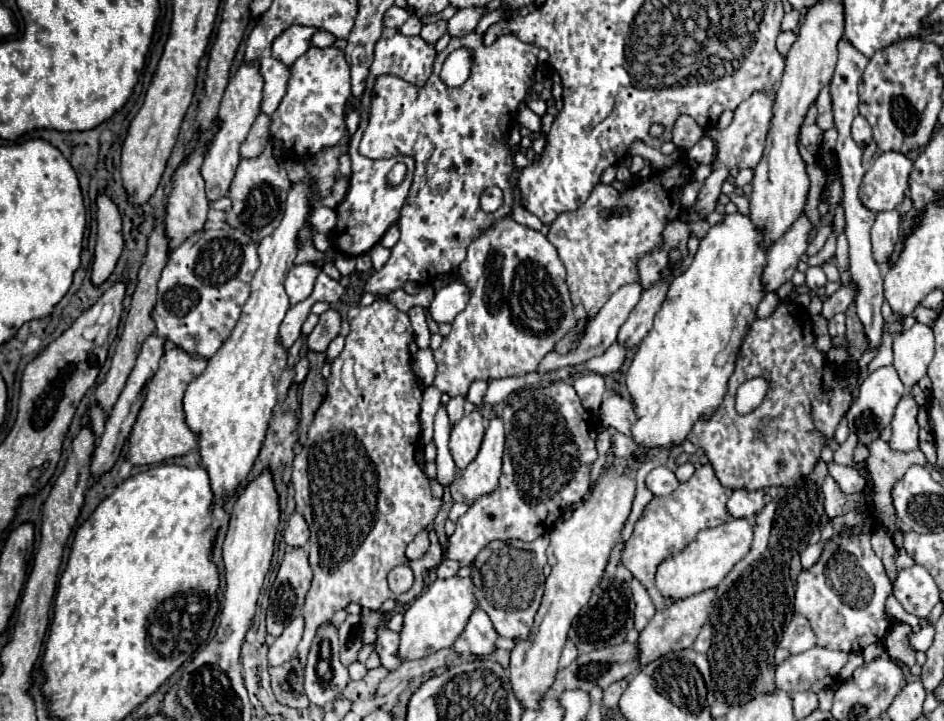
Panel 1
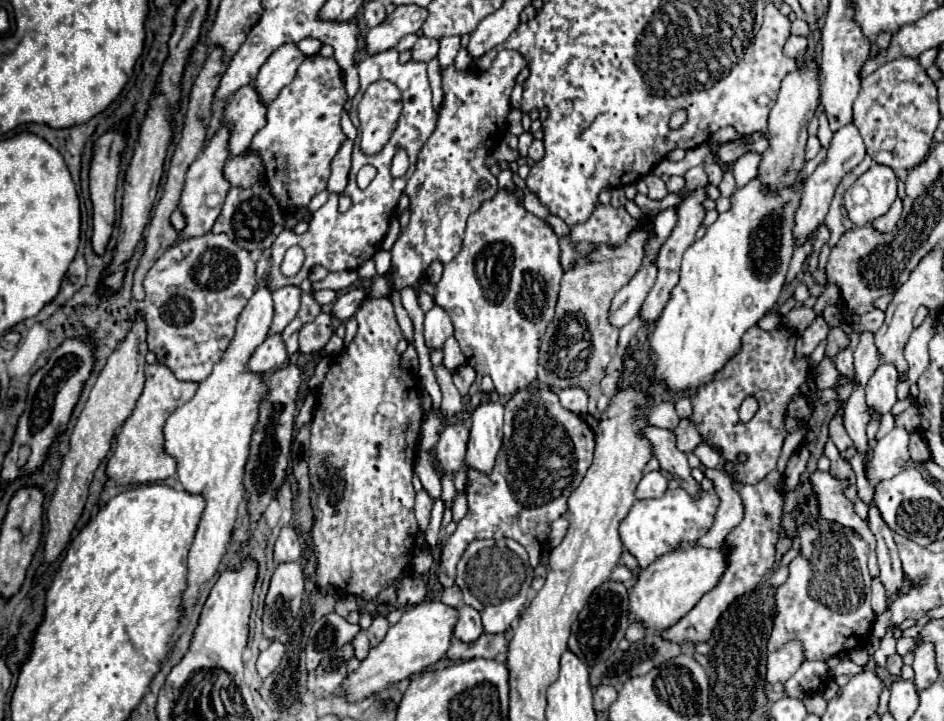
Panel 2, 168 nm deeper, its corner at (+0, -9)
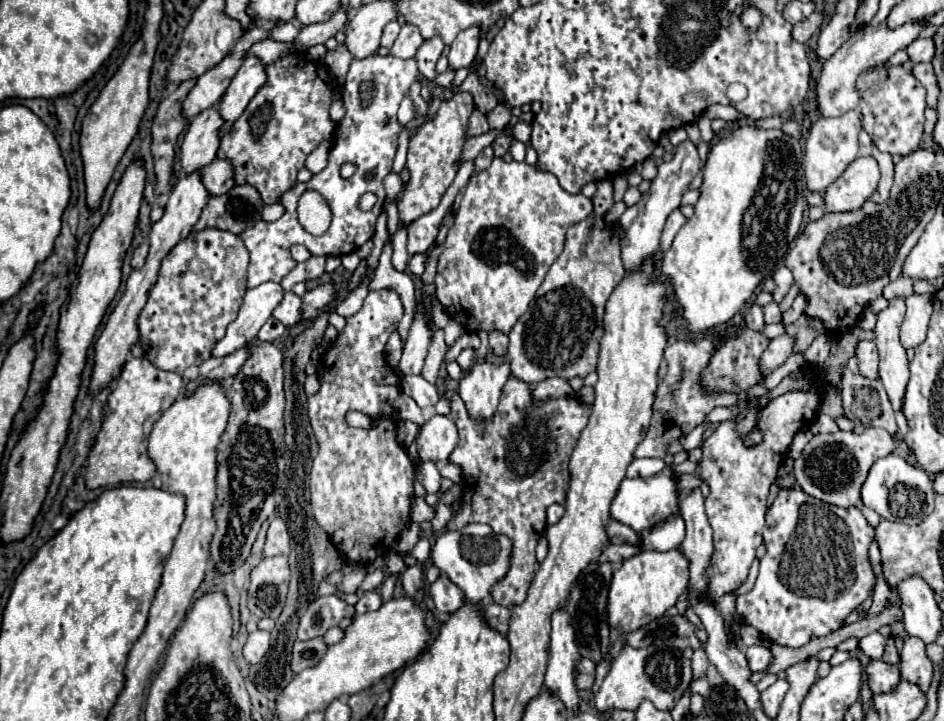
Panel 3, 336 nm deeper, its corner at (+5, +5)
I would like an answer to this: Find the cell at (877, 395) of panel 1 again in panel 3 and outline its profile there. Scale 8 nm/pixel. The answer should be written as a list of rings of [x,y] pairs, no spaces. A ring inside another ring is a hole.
[[[874,340],[860,342],[856,348],[856,358],[860,366],[860,374],[866,378],[878,378],[878,350]]]

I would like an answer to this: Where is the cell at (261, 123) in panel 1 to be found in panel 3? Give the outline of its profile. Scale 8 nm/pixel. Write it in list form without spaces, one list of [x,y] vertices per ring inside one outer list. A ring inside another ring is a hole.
[[[214,160],[200,172],[200,180],[210,196],[222,196],[234,186],[232,164],[228,160]]]

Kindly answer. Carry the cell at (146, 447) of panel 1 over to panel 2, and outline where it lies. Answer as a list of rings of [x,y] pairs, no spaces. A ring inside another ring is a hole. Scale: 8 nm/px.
[[[153,364],[145,368],[145,388],[137,400],[137,406],[129,420],[123,424],[117,436],[117,450],[107,464],[107,476],[117,484],[149,484],[159,482],[177,472],[177,460],[165,452],[163,424],[175,408],[185,404],[197,390],[197,382],[185,382],[175,378],[175,374],[165,368],[165,364]]]

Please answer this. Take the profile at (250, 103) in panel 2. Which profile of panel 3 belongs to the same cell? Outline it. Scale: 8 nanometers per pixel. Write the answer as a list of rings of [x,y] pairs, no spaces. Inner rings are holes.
[[[208,108],[194,120],[190,120],[180,146],[180,172],[198,172],[216,158],[220,144],[220,136],[216,134],[216,130],[220,128],[220,122],[222,118],[220,114],[216,114],[216,108]]]

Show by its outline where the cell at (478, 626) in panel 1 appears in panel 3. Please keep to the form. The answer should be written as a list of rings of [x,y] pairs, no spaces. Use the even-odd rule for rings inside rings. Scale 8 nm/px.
[[[440,574],[438,580],[430,584],[428,592],[440,612],[452,614],[452,610],[458,610],[464,604],[462,590],[454,582],[450,582],[450,578],[446,574]]]

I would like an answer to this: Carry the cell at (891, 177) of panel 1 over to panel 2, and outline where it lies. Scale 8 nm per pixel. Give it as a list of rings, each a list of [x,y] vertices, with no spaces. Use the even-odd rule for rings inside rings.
[[[873,164],[861,178],[857,178],[845,192],[845,200],[843,206],[847,210],[849,220],[855,226],[865,226],[865,222],[873,222],[875,218],[887,214],[887,210],[891,208],[893,200],[897,198],[897,176],[889,166],[881,166],[881,164]]]

